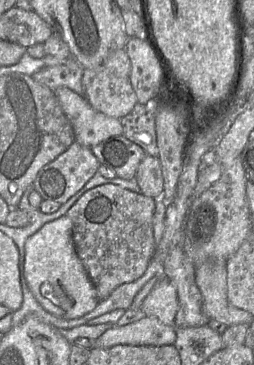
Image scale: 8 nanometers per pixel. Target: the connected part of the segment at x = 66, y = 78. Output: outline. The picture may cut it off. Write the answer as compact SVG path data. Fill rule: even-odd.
M69 57L62 64L44 67L31 77L52 91L59 87L66 87L78 95L84 96L83 72L83 66L75 58Z

